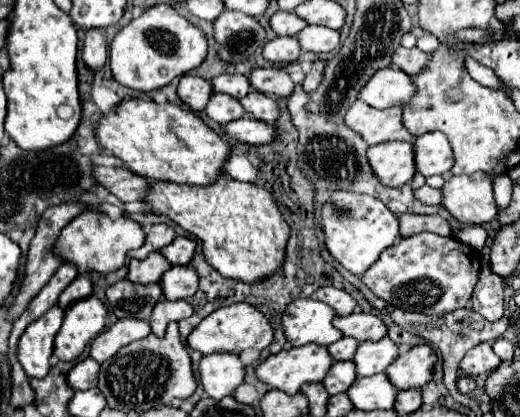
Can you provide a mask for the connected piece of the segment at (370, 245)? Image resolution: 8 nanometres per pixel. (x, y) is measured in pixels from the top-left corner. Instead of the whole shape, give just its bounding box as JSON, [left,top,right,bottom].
[322,192,398,276]

